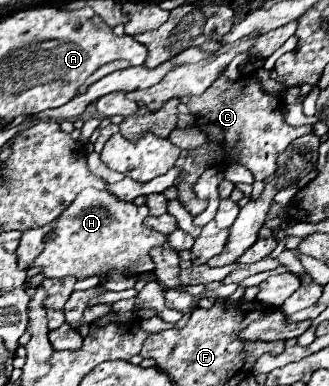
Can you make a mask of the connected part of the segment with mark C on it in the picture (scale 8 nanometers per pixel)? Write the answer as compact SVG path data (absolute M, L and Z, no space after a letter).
M222 71L222 75L212 83L212 87L206 89L206 91L204 91L202 95L198 95L198 97L190 97L190 101L186 103L186 107L188 107L188 111L190 111L190 115L196 117L196 123L194 123L194 125L196 125L200 131L206 131L210 141L217 143L206 143L206 151L213 149L212 147L208 147L208 145L214 145L215 150L218 148L222 150L222 152L213 152L218 155L215 159L196 164L194 156L199 153L206 153L199 152L204 151L204 145L202 145L202 147L198 147L195 151L190 151L188 157L186 157L186 161L184 161L184 165L182 165L182 171L186 171L186 175L182 175L182 179L178 179L178 183L176 183L178 201L188 209L188 213L190 213L192 217L200 215L200 213L206 209L206 205L208 205L206 199L198 199L198 197L194 195L194 185L196 185L196 181L200 179L200 175L202 175L208 167L237 162L240 165L244 165L248 171L252 171L252 175L254 175L256 181L264 181L268 175L272 175L272 173L276 171L276 157L278 157L296 137L302 137L302 135L306 135L306 133L312 131L310 125L302 125L302 127L292 127L292 125L288 125L288 123L284 121L284 111L282 111L282 109L284 109L284 101L282 101L282 97L280 97L280 95L270 95L270 93L266 93L266 91L262 89L260 79L258 79L256 75L250 75L250 77L246 77L246 79L238 79L238 83L234 83L234 81L228 83L226 73Z

